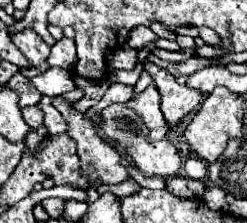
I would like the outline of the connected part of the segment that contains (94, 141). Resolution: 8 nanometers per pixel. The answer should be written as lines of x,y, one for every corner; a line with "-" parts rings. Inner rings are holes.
55,96
53,100
55,100
55,102
53,102
55,108
61,110
61,116
63,116
65,122
69,124
67,134
69,134
69,136
75,140
75,144
77,144
77,154
79,154
81,170
83,170
83,174
87,174
89,184
95,184
95,182
99,182
99,180
101,180
103,184
121,184
121,182
125,182
125,180
131,180
127,168
125,168
123,162
121,162
119,152
117,152
113,146
109,146
105,140
101,140
101,138
97,136
97,130
95,130
93,122
85,120
81,112
73,110
71,104
65,102
65,100
61,100
59,96

